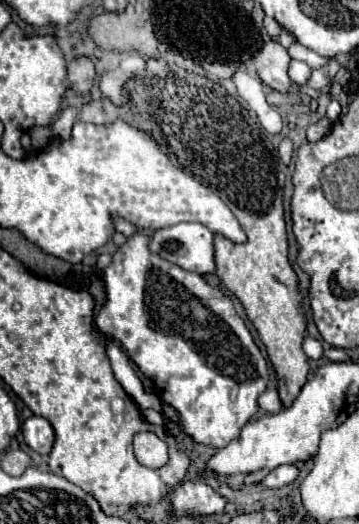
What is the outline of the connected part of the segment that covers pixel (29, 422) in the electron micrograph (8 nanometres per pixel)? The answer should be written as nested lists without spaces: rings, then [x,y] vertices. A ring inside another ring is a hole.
[[[32,415],[30,419],[26,419],[22,423],[22,435],[24,435],[24,443],[40,453],[40,455],[48,455],[52,451],[54,445],[54,429],[52,425],[38,415]]]

